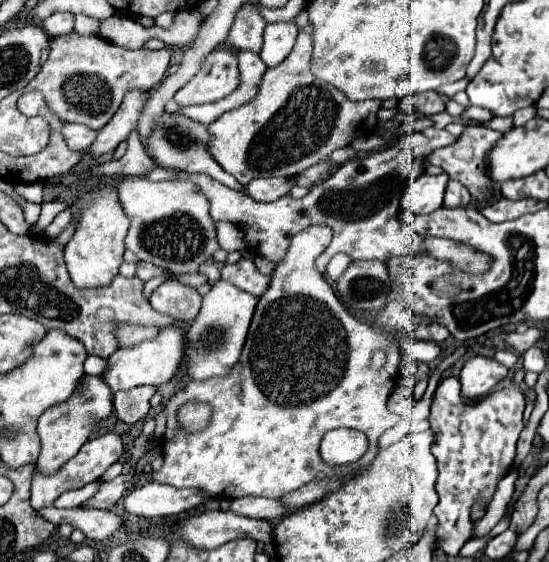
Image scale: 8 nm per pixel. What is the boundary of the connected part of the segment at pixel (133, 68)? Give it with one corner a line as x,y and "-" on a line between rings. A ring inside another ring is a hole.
57,36
51,40
49,58
43,62
39,74
25,86
27,90
41,90
49,108
65,122
85,124
101,130
121,106
125,94
133,88
151,90
165,78
169,66
169,50
125,50
101,36

